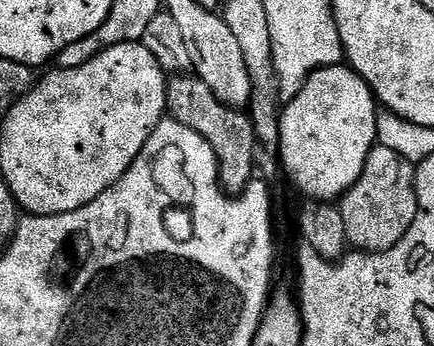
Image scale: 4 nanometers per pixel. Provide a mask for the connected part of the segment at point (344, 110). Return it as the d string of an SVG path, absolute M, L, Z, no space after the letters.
M345 65L325 67L310 75L299 89L294 99L284 104L281 112L281 163L285 166L285 175L293 182L297 191L305 194L309 201L337 201L347 194L359 181L367 165L367 157L378 146L377 116L379 104L371 88L362 81L356 71Z

